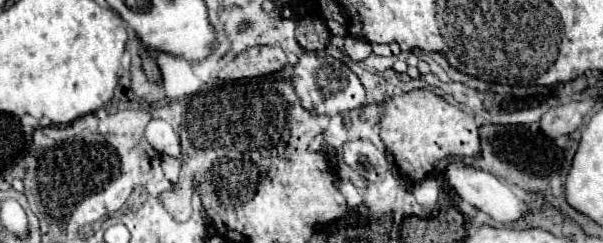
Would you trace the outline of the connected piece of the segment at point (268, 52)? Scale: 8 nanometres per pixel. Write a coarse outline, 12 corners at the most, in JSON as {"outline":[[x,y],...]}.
{"outline":[[253,47],[219,71],[219,79],[247,79],[281,71],[281,47]]}

